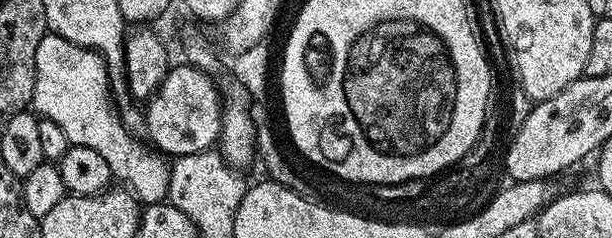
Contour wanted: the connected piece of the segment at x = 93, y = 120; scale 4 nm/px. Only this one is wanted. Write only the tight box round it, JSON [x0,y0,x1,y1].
[32,32,170,206]

